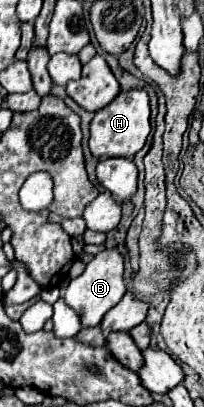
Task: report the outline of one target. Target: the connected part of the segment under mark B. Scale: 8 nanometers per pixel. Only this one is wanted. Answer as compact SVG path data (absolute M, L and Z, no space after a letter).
M104 249L94 255L94 259L86 265L84 273L70 281L64 291L64 303L70 305L82 317L84 327L100 325L106 311L110 311L126 293L124 285L124 257L118 249Z

